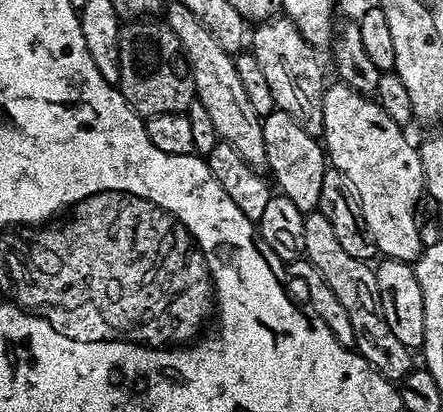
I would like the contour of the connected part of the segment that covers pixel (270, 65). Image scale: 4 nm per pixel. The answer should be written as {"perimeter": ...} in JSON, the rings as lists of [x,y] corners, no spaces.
{"perimeter":[[[274,18],[272,20],[262,20],[256,25],[257,28],[251,32],[251,51],[254,58],[263,69],[263,75],[267,77],[267,83],[271,89],[271,94],[275,98],[277,108],[282,112],[291,114],[307,134],[320,137],[323,133],[323,98],[327,87],[325,72],[321,69],[321,64],[317,61],[318,49],[303,38],[301,31],[294,26],[288,18]]]}

